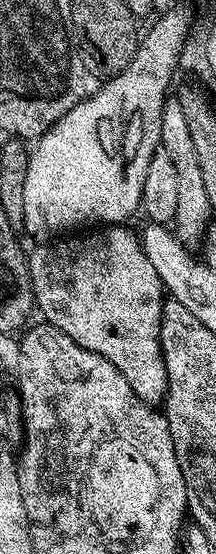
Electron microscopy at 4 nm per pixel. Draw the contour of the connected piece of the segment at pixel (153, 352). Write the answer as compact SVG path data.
M105 226L100 230L90 231L90 236L81 236L85 234L77 234L72 238L57 238L52 242L41 242L36 245L34 252L28 253L29 276L33 280L33 302L38 313L42 312L44 323L52 324L53 327L63 330L63 334L67 334L67 338L71 338L71 342L75 342L79 346L83 346L83 350L91 350L95 354L99 354L103 358L107 358L107 362L111 362L111 366L115 366L115 370L119 370L119 374L123 374L123 378L127 378L127 386L131 386L131 390L135 390L135 394L145 404L157 406L164 401L165 392L167 391L167 370L163 366L163 354L161 353L161 305L163 303L163 285L159 274L155 274L155 266L151 266L150 259L141 248L141 241L136 235L133 236L125 226Z

